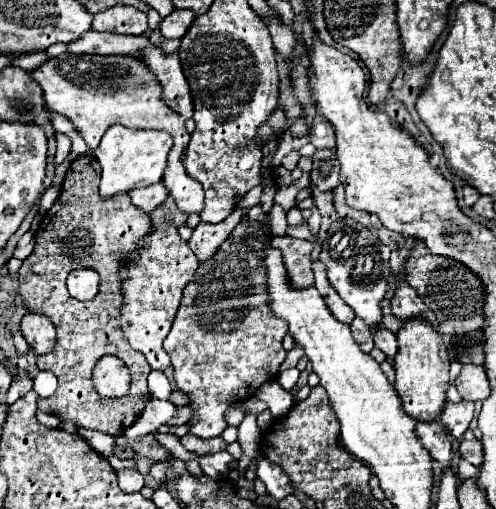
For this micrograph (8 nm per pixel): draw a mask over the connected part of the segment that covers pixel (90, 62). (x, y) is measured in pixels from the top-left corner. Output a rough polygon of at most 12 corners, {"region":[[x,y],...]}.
{"region":[[59,54],[33,70],[45,104],[95,150],[105,130],[173,136],[163,186],[201,214],[185,120],[141,56]]}

